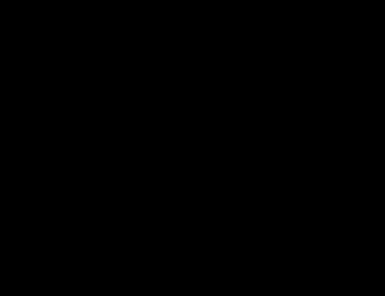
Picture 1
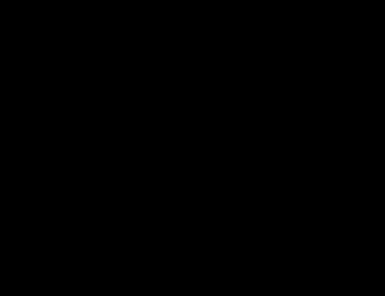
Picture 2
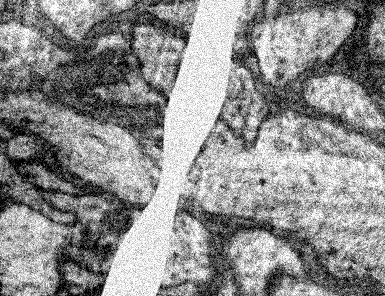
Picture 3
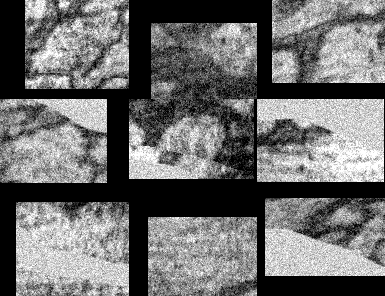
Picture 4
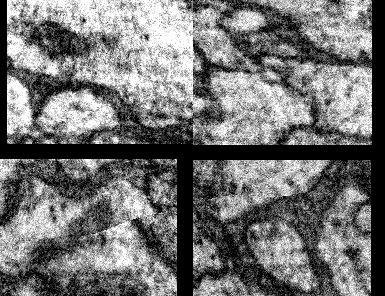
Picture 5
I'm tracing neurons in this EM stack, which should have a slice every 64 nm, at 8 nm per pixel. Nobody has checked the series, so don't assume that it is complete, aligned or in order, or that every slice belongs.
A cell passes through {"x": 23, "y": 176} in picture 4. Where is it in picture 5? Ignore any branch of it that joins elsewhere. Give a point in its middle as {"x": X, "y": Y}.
{"x": 256, "y": 115}

